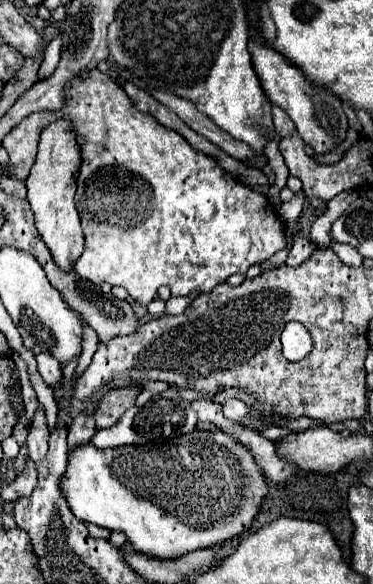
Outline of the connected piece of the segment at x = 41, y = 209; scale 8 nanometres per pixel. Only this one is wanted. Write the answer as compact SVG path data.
M56 120L48 124L38 142L38 156L36 162L30 170L30 176L26 178L26 188L28 188L28 202L34 212L36 228L50 248L54 262L62 270L72 270L74 262L80 258L84 250L84 238L82 238L82 228L80 228L80 218L74 206L74 194L76 194L76 178L78 170L82 164L82 154L80 154L80 144L74 132L74 126L70 120Z

